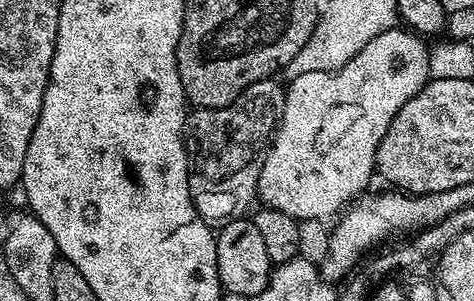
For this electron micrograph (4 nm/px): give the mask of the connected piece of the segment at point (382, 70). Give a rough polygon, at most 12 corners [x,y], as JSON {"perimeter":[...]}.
{"perimeter":[[377,35],[300,73],[257,198],[337,216],[388,125],[432,78],[427,40]]}

